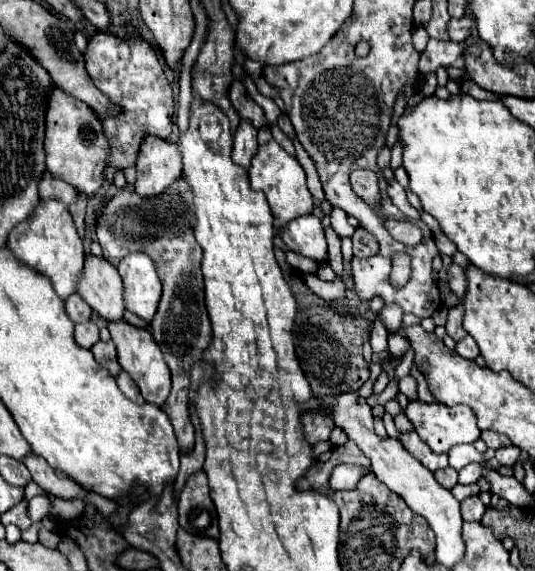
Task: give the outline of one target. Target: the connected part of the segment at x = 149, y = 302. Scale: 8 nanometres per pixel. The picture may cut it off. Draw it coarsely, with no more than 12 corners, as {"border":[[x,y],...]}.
{"border":[[154,261],[118,263],[128,311],[150,323],[162,293]]}

